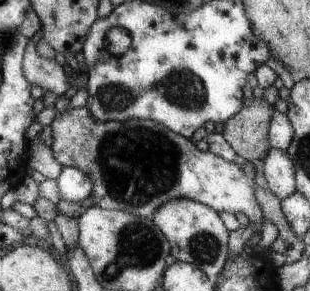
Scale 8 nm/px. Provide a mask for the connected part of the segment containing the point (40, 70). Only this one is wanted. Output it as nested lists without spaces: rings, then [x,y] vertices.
[[[30,43],[25,53],[25,76],[32,86],[37,85],[58,98],[70,93],[69,76],[62,64],[39,56],[33,43]]]

